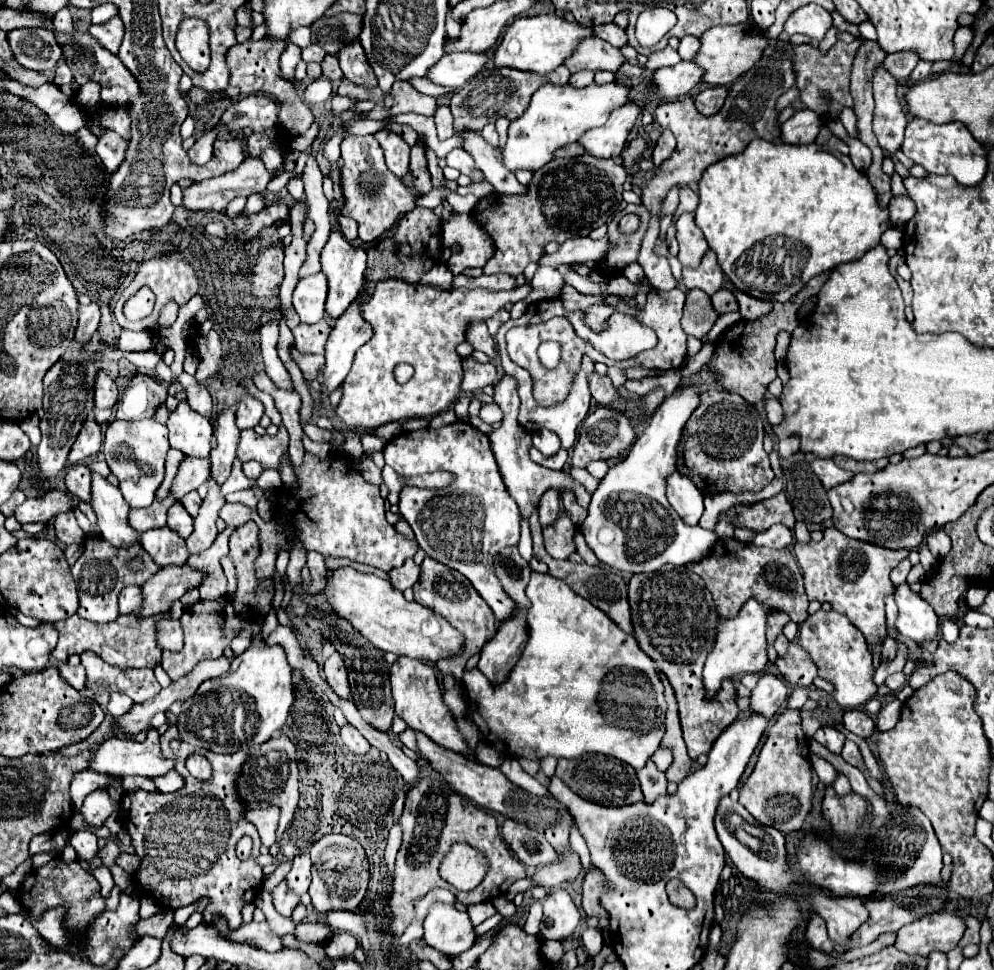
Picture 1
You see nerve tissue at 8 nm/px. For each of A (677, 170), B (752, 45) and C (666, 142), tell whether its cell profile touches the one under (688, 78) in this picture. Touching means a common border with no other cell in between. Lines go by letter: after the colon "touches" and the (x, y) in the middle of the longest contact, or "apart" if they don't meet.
A: touches (678, 98)
B: touches (701, 68)
C: apart

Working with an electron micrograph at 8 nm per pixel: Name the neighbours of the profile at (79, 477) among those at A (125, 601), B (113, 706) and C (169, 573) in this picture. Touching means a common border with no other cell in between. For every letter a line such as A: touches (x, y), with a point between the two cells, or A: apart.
A: apart
B: apart
C: apart

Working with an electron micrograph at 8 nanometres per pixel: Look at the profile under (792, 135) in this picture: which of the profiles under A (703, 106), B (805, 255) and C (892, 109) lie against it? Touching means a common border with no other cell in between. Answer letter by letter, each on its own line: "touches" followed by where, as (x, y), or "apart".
A: apart
B: touches (796, 144)
C: apart

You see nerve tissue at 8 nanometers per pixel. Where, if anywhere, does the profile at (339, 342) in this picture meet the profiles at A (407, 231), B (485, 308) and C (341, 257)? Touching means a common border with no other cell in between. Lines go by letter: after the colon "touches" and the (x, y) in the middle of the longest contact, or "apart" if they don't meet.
A: touches (367, 280)
B: touches (366, 342)
C: touches (353, 299)

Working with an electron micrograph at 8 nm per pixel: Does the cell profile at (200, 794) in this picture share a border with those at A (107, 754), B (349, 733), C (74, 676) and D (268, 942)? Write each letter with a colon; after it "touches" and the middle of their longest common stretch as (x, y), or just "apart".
A: touches (167, 757)
B: apart
C: apart
D: touches (226, 924)

